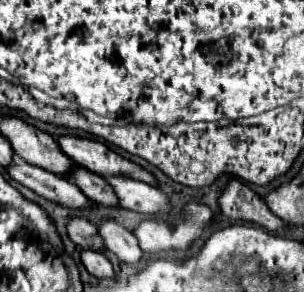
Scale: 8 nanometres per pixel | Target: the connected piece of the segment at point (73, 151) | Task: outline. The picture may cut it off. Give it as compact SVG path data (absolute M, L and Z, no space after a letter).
M58 136L56 138L60 150L74 162L78 162L80 166L100 174L100 176L110 176L110 174L126 174L130 178L138 178L144 180L148 184L156 184L154 176L146 170L142 170L138 164L118 156L116 152L112 152L108 146L104 146L102 142L96 140L88 140L88 138L80 138L80 136Z

